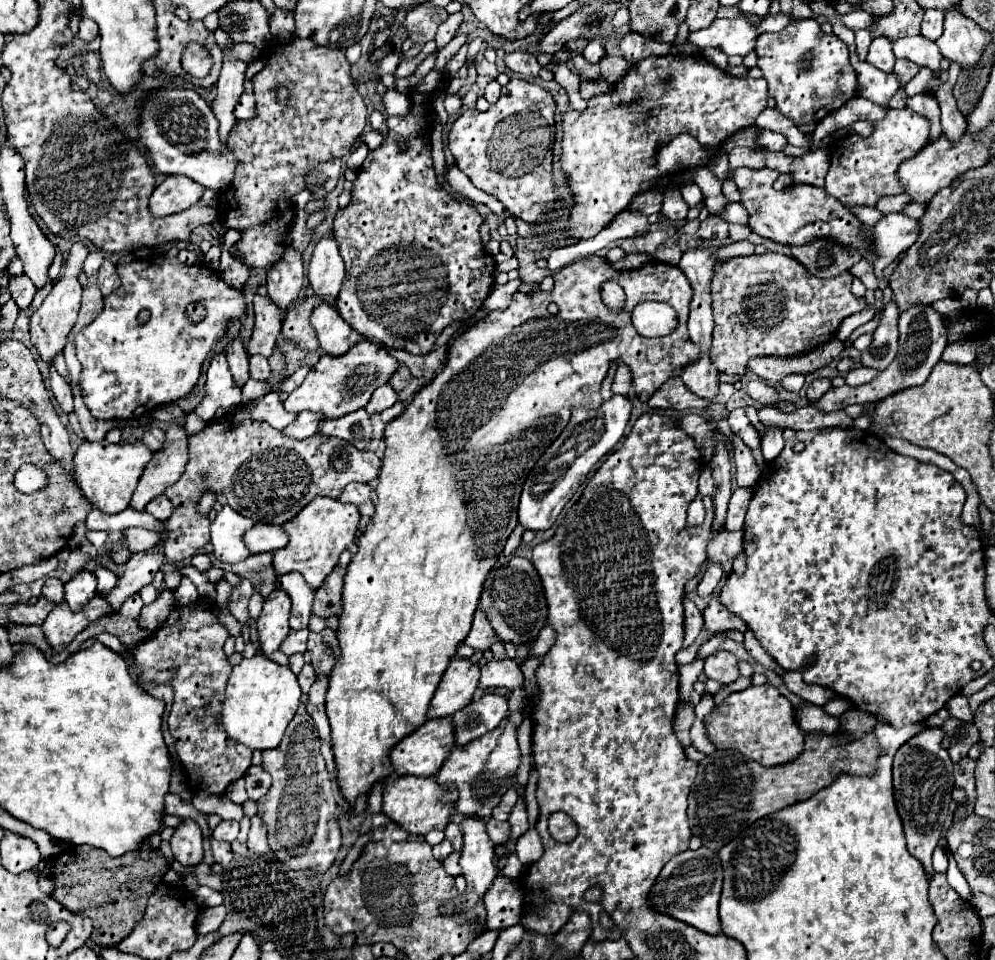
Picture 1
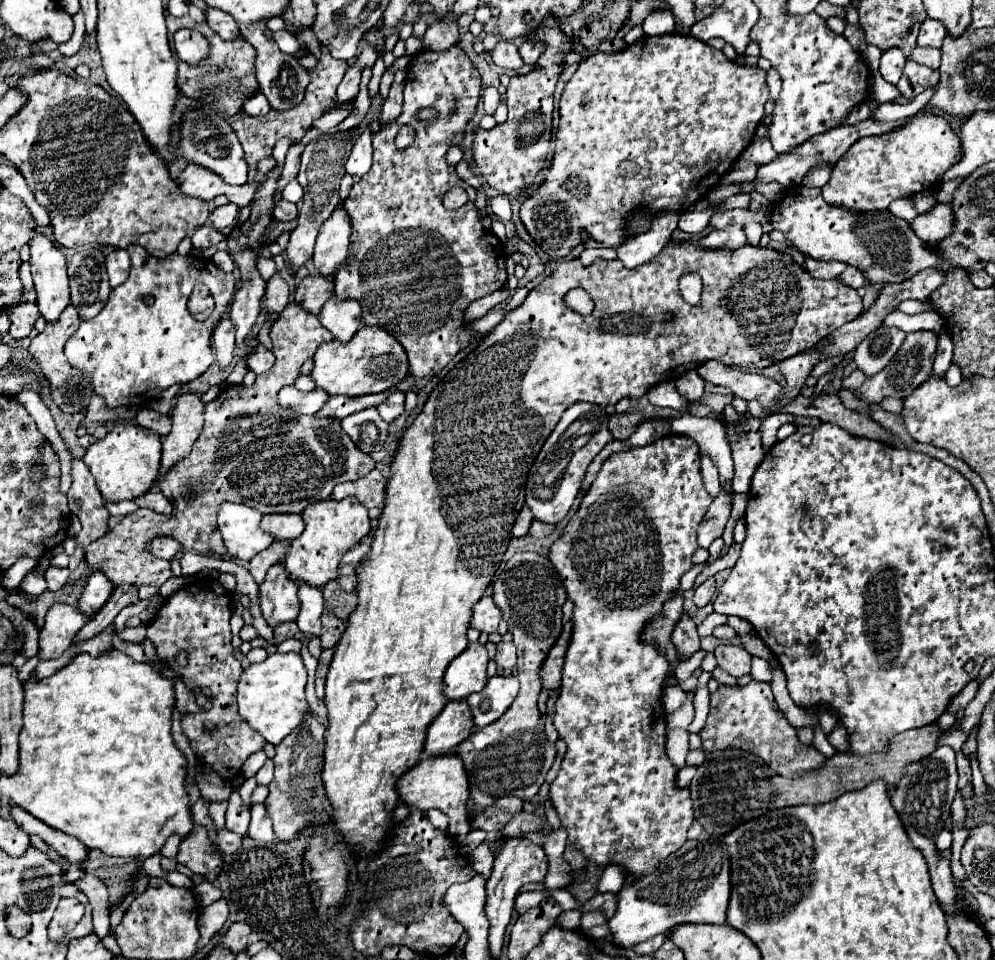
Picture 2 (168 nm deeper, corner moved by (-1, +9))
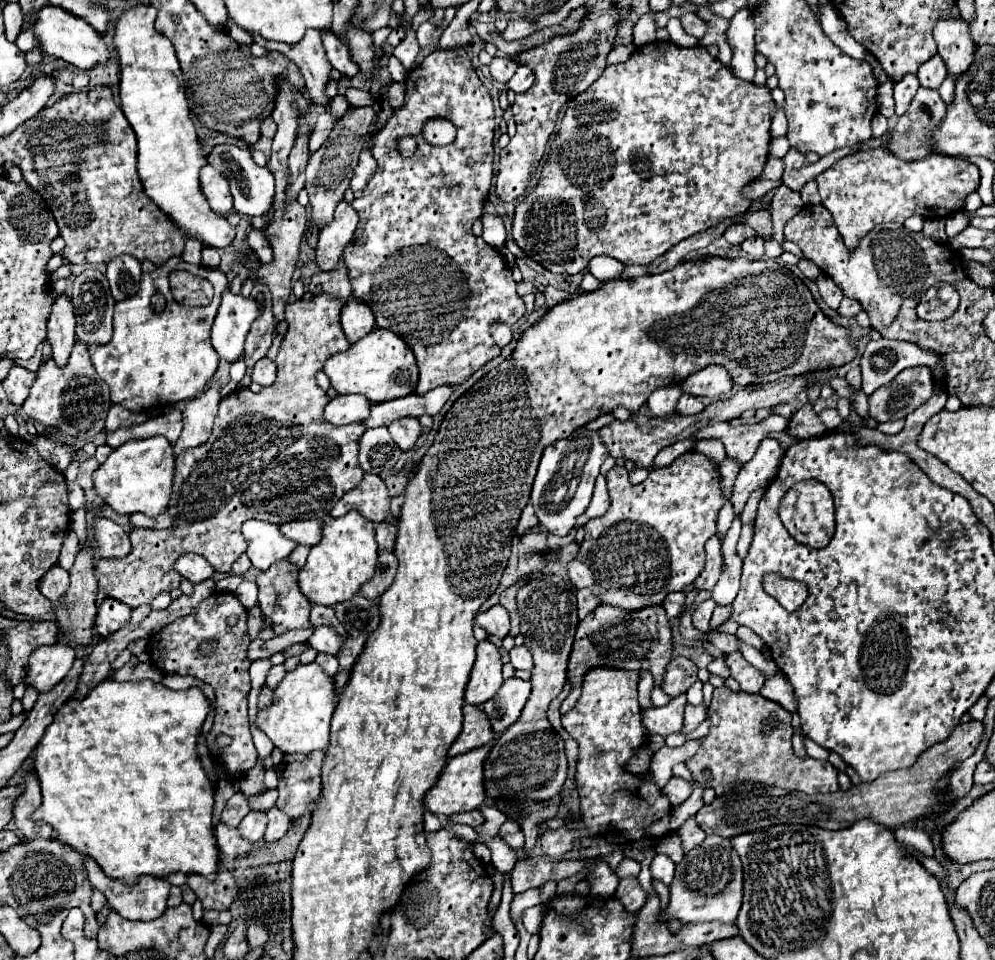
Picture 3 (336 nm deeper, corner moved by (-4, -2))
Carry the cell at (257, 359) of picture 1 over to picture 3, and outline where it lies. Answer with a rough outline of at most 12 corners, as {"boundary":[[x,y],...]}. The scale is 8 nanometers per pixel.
{"boundary":[[263,357],[251,371],[251,381],[271,385],[277,375],[275,361]]}

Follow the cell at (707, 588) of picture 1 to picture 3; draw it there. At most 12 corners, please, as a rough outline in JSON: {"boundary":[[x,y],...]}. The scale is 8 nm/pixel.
{"boundary":[[713,599],[703,601],[693,613],[693,625],[699,631],[709,631]]}

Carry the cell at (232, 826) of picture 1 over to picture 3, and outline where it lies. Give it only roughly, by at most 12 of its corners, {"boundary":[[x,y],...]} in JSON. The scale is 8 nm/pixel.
{"boundary":[[249,811],[237,831],[249,843],[263,837],[267,815]]}

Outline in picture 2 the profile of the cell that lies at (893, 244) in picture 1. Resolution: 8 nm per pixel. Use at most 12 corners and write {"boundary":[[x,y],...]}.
{"boundary":[[938,204],[910,224],[924,242],[938,244],[954,230],[950,204]]}

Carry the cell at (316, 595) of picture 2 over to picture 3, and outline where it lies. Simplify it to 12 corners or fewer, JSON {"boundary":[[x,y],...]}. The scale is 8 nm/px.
{"boundary":[[319,625],[309,645],[335,655],[343,643],[335,629]]}

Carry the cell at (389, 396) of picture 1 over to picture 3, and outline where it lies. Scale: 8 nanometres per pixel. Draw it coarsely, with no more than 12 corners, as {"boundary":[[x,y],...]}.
{"boundary":[[395,419],[387,425],[393,441],[405,451],[421,433],[419,419]]}

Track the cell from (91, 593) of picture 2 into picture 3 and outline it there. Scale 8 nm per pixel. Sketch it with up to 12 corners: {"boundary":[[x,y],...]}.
{"boundary":[[105,599],[97,609],[101,637],[127,625],[131,607]]}

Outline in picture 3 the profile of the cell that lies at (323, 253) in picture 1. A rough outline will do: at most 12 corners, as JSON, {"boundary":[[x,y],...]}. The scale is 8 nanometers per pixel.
{"boundary":[[341,201],[319,233],[319,269],[331,271],[353,239],[359,217]]}

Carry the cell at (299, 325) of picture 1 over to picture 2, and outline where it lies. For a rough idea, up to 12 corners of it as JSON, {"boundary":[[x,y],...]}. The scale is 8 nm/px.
{"boundary":[[306,276],[294,300],[318,314],[334,296],[328,276]]}

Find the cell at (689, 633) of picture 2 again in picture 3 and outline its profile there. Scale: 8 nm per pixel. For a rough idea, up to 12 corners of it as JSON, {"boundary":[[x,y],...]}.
{"boundary":[[687,657],[671,659],[663,691],[685,693],[699,667]]}

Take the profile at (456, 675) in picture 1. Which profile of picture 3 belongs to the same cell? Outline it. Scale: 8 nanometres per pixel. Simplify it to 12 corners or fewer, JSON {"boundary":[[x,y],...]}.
{"boundary":[[477,643],[465,703],[483,705],[503,677],[499,649]]}

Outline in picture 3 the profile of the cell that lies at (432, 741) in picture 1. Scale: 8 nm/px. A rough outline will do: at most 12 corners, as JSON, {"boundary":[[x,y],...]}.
{"boundary":[[463,705],[463,729],[447,757],[483,747],[493,739],[487,715]]}

